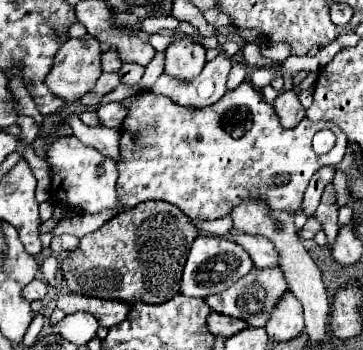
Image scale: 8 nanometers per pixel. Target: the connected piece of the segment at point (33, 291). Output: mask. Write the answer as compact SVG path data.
M32 280L24 290L22 290L22 294L24 294L24 298L26 300L42 300L44 296L46 296L46 292L48 292L48 286L42 282L42 280Z

